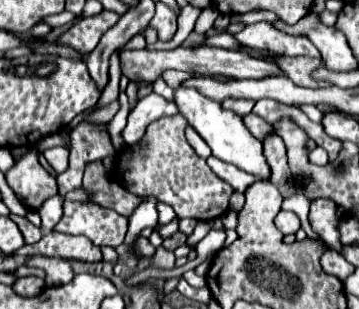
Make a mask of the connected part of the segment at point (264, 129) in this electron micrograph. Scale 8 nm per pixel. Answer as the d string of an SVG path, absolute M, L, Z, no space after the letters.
M254 113L246 115L242 121L244 121L244 125L248 127L248 131L250 131L258 141L264 141L268 135L274 133L274 127L272 127L270 123L266 123L262 117L254 115Z

